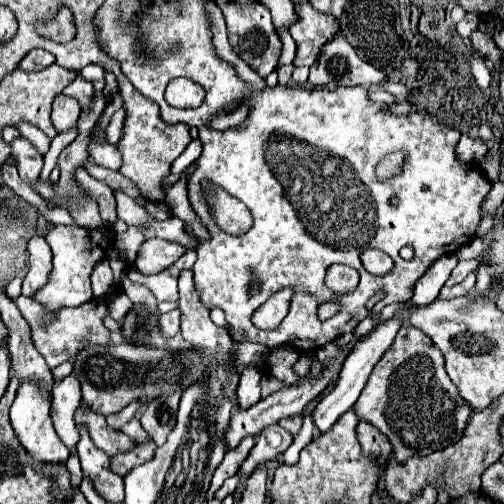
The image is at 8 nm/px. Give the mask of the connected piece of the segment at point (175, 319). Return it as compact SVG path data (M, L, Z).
M179 310L161 314L159 316L159 328L161 328L163 336L167 336L167 338L175 336L179 332Z

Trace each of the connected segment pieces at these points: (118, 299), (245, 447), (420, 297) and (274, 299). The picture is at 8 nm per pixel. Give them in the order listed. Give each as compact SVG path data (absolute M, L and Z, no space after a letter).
M115 292L113 300L109 300L109 316L117 322L121 322L125 314L131 310L133 310L133 302L123 292Z
M247 436L247 438L241 440L241 444L239 444L235 450L231 450L231 452L225 454L223 462L217 466L217 470L215 470L215 474L213 474L213 480L211 480L211 486L209 486L209 492L207 492L207 498L209 498L209 500L215 496L215 492L221 488L221 484L223 484L229 476L233 476L233 474L239 472L241 464L245 462L245 458L249 456L249 450L251 450L253 446L255 446L255 438L253 438L253 436Z
M454 254L441 256L439 260L435 260L427 272L417 280L415 284L415 294L413 294L413 302L415 304L429 304L437 298L439 290L443 288L445 280L449 278L450 267L455 267L458 259Z
M290 288L273 294L253 314L251 320L255 326L263 330L275 329L288 313L290 300L293 296Z

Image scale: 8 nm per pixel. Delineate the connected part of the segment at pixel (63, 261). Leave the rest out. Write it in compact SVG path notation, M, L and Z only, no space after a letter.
M55 226L45 238L53 250L53 270L49 274L49 282L31 298L43 304L47 314L53 314L65 306L81 306L91 300L93 292L89 276L99 260L107 256L107 250L113 244L113 234L107 230L87 230L79 226Z

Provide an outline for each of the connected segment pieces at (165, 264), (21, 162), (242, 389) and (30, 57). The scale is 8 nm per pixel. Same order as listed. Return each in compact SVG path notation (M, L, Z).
M151 238L145 240L137 252L135 264L141 274L157 274L165 268L169 268L173 262L177 262L183 256L183 246L169 240Z
M17 138L11 142L11 156L17 160L17 170L23 182L33 186L33 182L39 178L39 172L43 168L43 156L37 152L37 148L27 138Z
M249 364L243 368L241 382L237 388L237 398L239 398L239 408L249 408L261 398L261 370L255 364Z
M33 49L19 64L19 69L26 72L39 71L55 62L55 57L43 49Z

